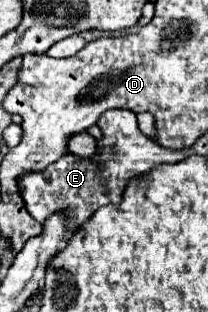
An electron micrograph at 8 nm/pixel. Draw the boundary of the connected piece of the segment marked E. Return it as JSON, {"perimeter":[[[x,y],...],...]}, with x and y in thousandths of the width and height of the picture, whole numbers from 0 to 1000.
{"perimeter":[[[615,349],[519,353],[486,369],[462,401],[490,417],[490,442],[462,455],[452,500],[394,506],[327,487],[240,526],[240,538],[202,551],[125,551],[87,571],[87,603],[125,673],[192,718],[221,705],[221,692],[240,692],[240,679],[269,679],[279,667],[356,667],[356,705],[337,705],[327,756],[346,756],[356,737],[375,737],[481,660],[577,647],[596,596],[625,571],[712,551],[731,532],[865,519],[894,506],[894,474],[788,474],[692,436],[663,407],[654,365]]]}

